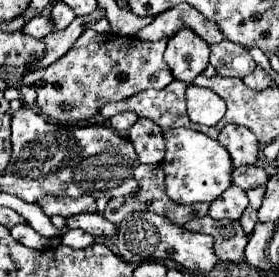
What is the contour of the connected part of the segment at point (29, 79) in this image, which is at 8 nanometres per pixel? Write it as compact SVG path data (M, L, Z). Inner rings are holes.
M85 30L73 48L55 64L27 72L17 86L25 84L37 92L37 108L57 126L75 126L99 114L99 106L119 102L139 94L147 88L161 90L171 84L173 76L163 60L167 38L159 42L145 42L135 36L97 34Z

